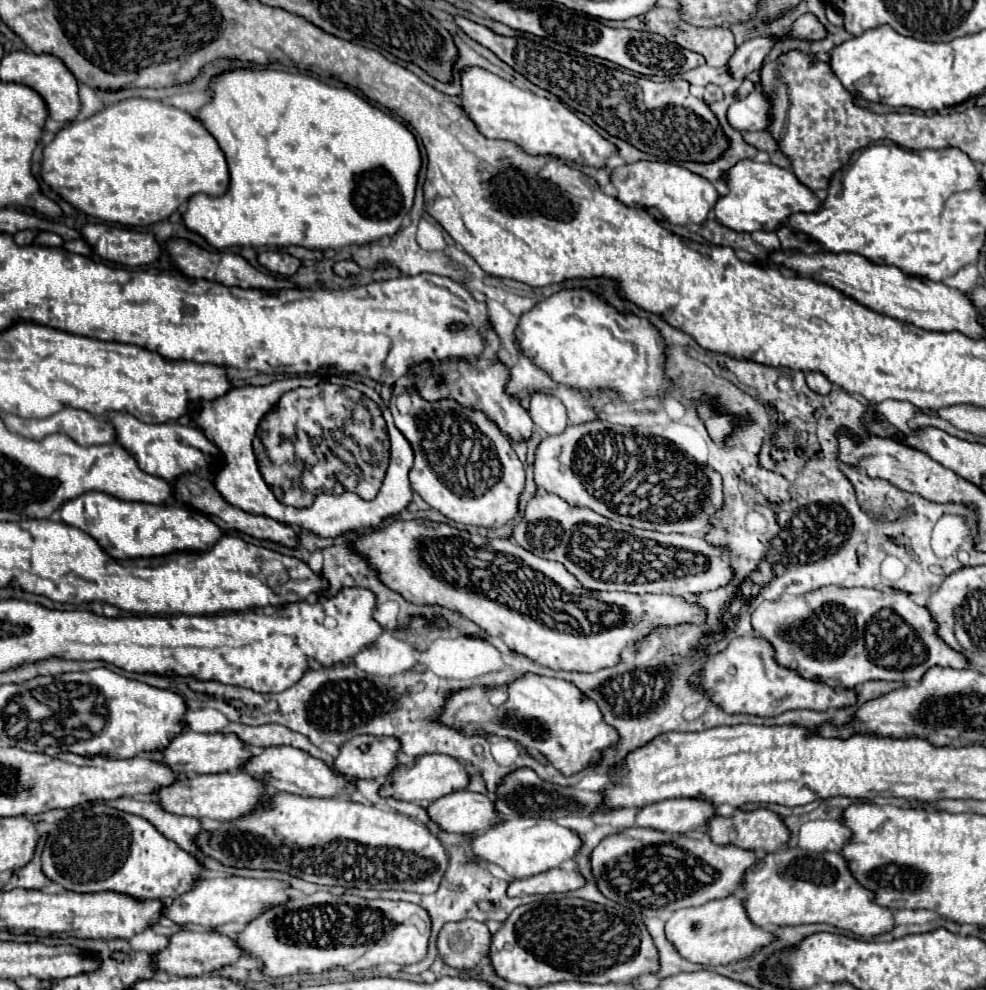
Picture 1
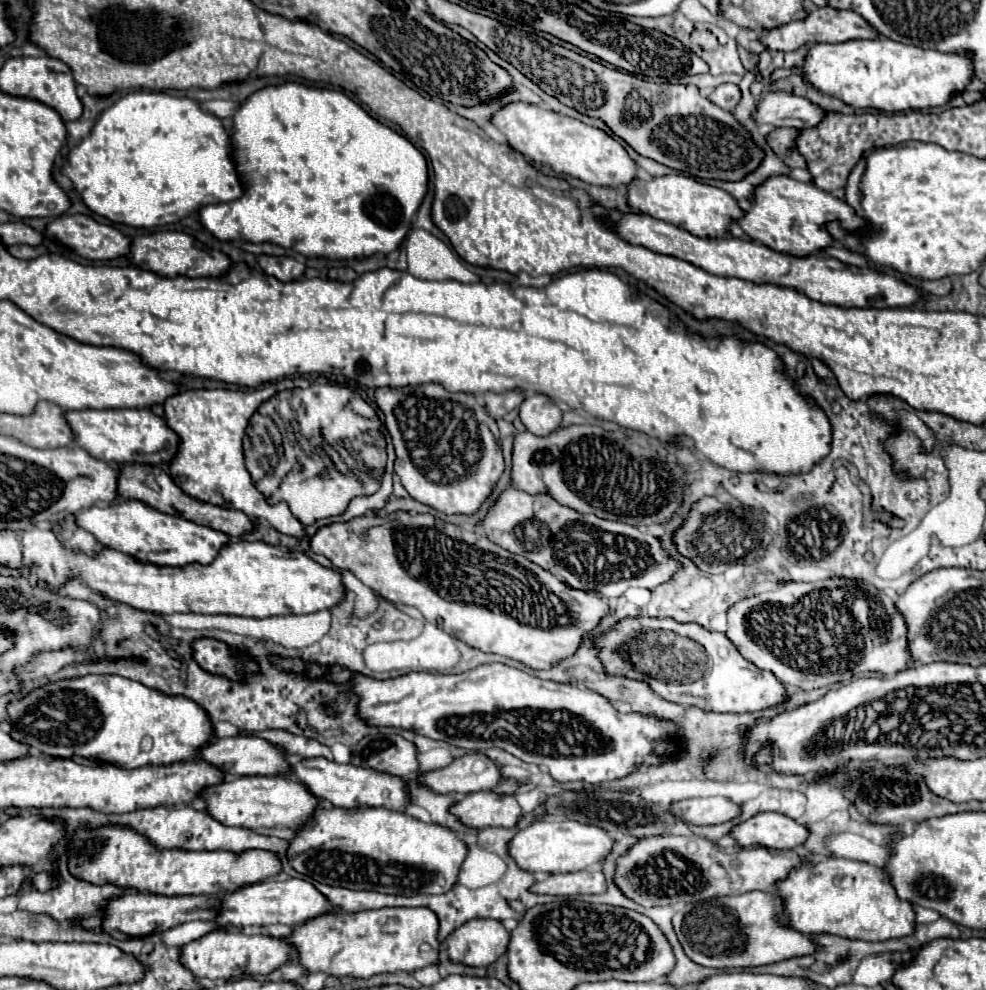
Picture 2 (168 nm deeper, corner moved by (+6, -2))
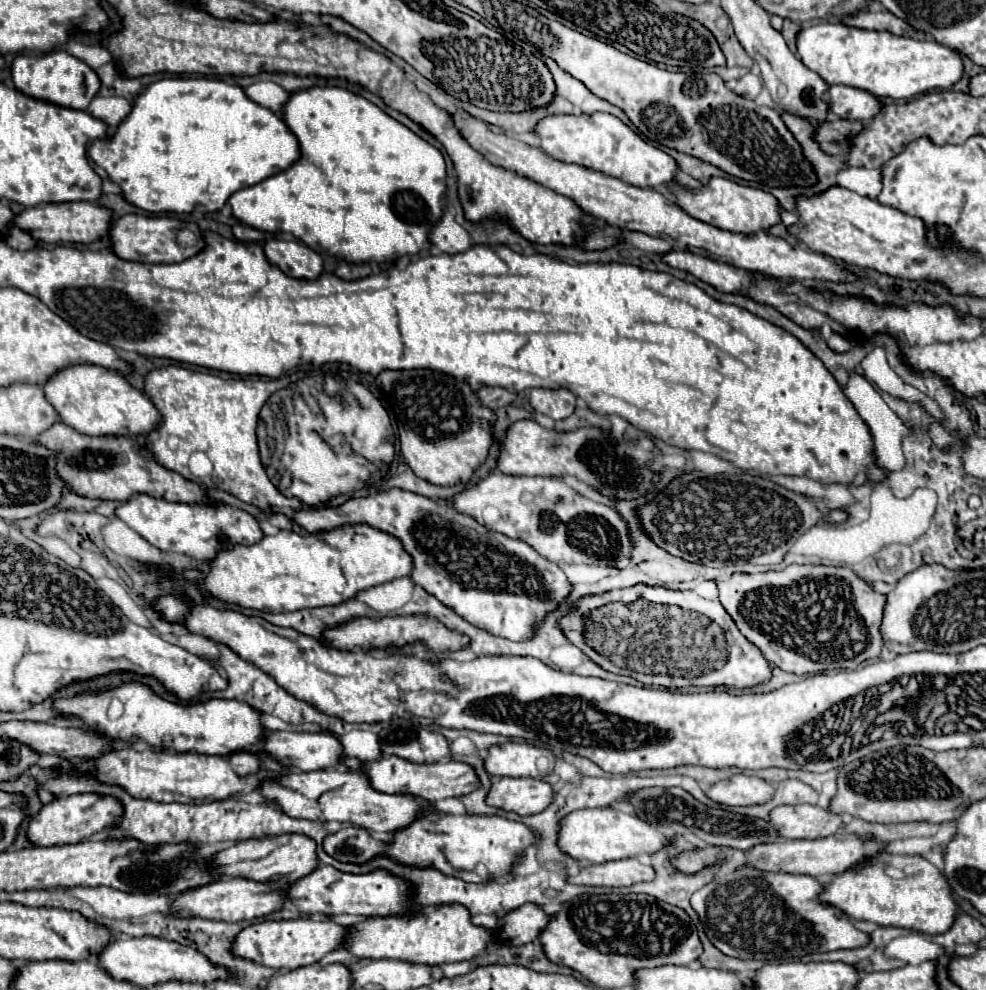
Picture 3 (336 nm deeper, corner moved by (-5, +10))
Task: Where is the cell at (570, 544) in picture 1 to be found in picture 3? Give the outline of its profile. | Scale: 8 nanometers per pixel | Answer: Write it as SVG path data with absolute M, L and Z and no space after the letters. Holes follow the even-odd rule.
M492 470L488 478L452 496L448 502L488 530L522 540L554 562L588 564L600 570L624 568L626 558L630 558L632 552L626 526L616 510L574 492L560 480L542 476L512 476Z

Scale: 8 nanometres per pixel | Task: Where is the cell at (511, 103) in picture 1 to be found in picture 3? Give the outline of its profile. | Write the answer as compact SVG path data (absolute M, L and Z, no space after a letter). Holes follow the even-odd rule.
M596 112L594 116L548 116L542 122L538 122L536 134L542 140L542 150L560 162L598 170L606 176L618 178L638 188L672 186L676 182L676 160L664 150L642 140L634 130L630 130L622 120L618 120L612 114Z

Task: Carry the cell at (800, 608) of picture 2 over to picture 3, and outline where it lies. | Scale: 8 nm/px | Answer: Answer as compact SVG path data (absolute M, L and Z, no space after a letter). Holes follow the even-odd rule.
M792 564L780 572L736 572L728 580L718 580L716 584L718 598L736 622L738 630L760 648L760 652L772 666L778 666L786 672L818 674L838 668L854 670L864 660L878 658L882 652L884 644L880 636L880 622L886 596L876 594L870 584L866 584L848 568Z

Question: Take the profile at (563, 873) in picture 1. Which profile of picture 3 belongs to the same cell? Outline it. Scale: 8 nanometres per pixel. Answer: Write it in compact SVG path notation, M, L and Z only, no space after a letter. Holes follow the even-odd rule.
M634 858L604 862L596 866L586 866L580 874L570 876L572 884L586 884L586 886L632 886L638 882L652 882L656 876L654 868L648 864L640 864Z

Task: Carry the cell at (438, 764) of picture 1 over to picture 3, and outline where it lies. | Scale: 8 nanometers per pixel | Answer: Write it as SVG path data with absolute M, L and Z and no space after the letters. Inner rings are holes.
M506 742L504 746L492 746L488 750L486 770L494 776L512 776L512 778L544 778L552 774L556 756L542 746L526 742Z

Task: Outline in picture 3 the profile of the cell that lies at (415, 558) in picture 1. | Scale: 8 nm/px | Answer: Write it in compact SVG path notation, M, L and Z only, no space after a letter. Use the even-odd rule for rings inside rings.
M390 488L386 492L378 492L364 498L350 498L338 508L302 508L294 512L294 522L306 528L310 534L320 530L332 530L342 524L370 524L378 530L384 530L392 536L396 536L406 552L414 558L414 570L412 580L422 586L426 592L436 596L446 606L454 608L462 618L472 622L474 626L480 626L488 630L494 636L502 636L508 640L526 640L532 636L534 626L544 618L544 614L558 608L562 598L566 598L572 590L566 574L552 562L548 562L544 556L540 556L532 546L528 546L522 540L512 540L504 534L492 532L484 526L480 526L470 516L456 516L456 512L450 508L450 516L444 514L444 502L442 500L430 500L426 496L418 496L414 492L406 492L400 488Z

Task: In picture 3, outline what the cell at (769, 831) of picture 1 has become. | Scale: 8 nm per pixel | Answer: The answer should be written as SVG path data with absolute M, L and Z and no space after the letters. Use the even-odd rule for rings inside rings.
M812 804L778 806L772 810L770 816L780 836L788 840L826 838L840 832L840 828L844 828L842 816Z

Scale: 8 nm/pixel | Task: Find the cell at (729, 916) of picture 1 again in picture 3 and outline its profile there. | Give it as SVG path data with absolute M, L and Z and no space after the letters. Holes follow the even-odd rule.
M742 868L732 874L720 874L694 892L692 906L712 944L734 958L792 960L818 952L866 946L870 934L854 928L840 908L822 902L820 892L824 892L824 884L806 874Z

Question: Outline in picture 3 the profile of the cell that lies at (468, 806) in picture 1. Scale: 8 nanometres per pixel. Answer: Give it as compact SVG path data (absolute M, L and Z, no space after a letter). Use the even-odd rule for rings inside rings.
M502 778L500 782L492 784L486 802L506 812L528 816L548 808L552 798L552 786L540 778Z

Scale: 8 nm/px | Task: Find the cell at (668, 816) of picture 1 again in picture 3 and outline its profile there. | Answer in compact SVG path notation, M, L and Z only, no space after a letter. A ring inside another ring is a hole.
M734 774L714 784L706 794L708 798L724 806L752 806L772 800L774 786L758 776Z

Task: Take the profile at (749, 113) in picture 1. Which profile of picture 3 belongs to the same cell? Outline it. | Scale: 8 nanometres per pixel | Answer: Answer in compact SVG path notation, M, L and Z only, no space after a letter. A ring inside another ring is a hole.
M830 86L830 110L846 120L872 120L876 114L880 114L882 106L884 104L866 90L850 86Z

